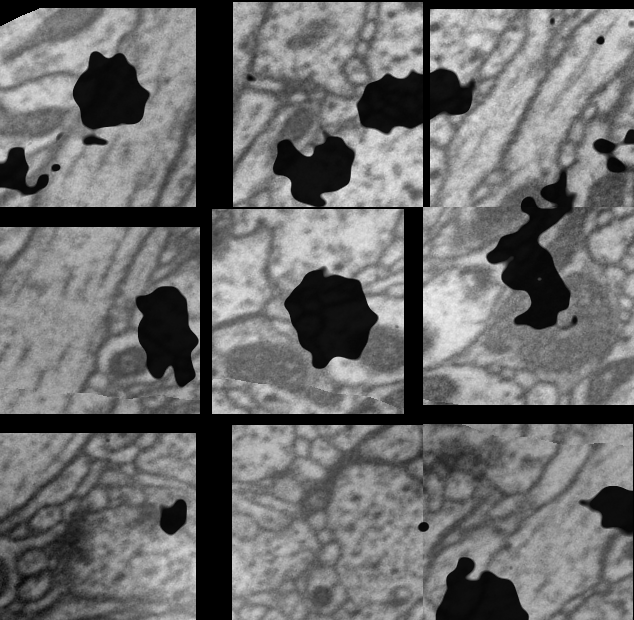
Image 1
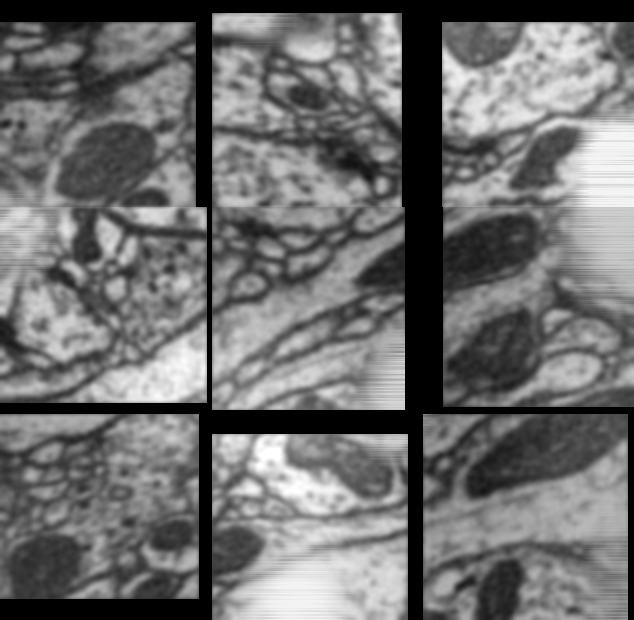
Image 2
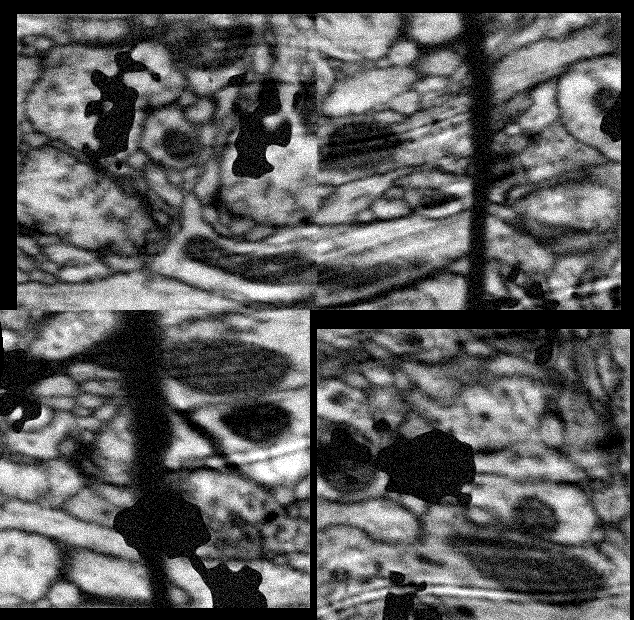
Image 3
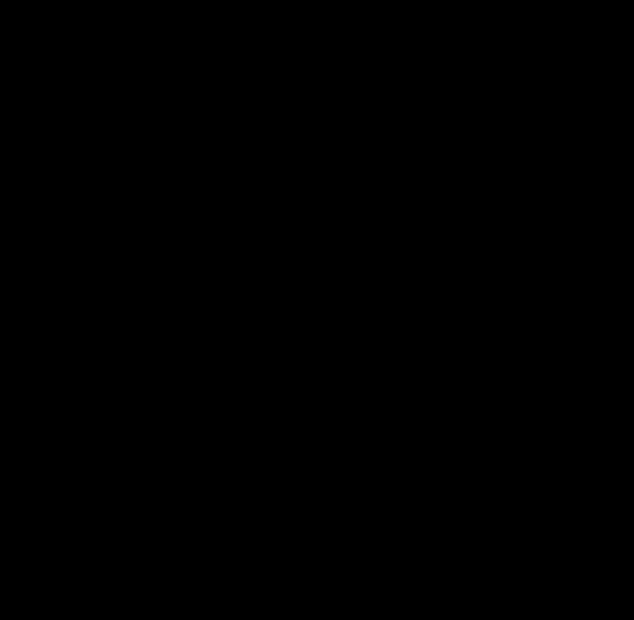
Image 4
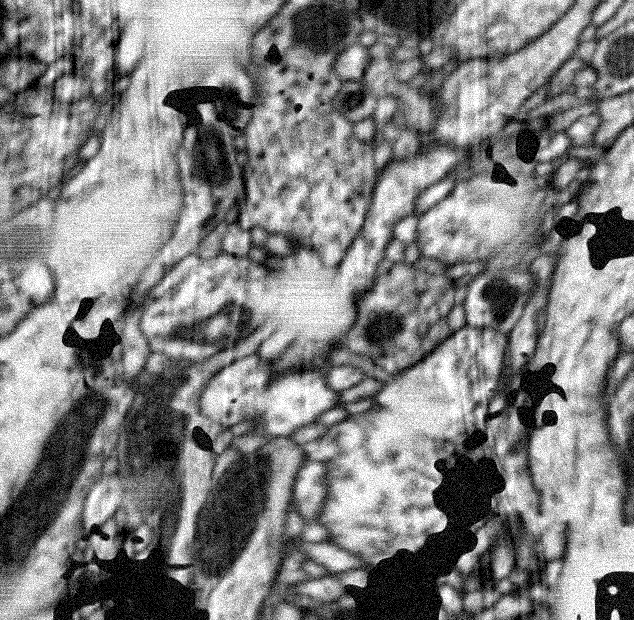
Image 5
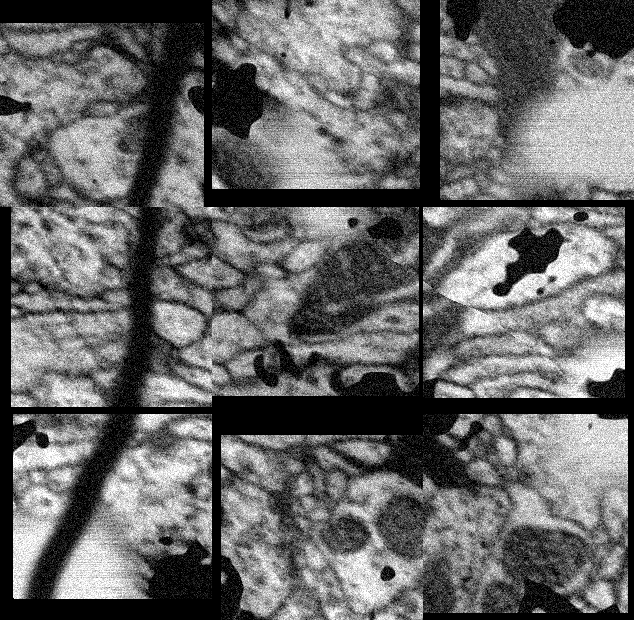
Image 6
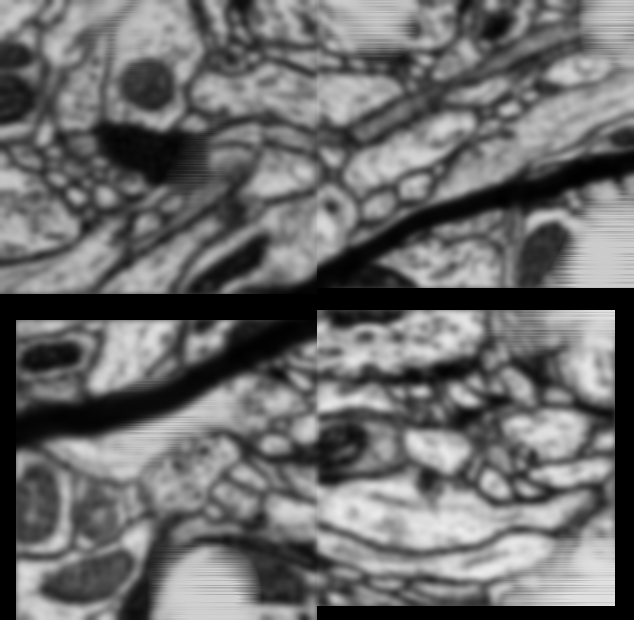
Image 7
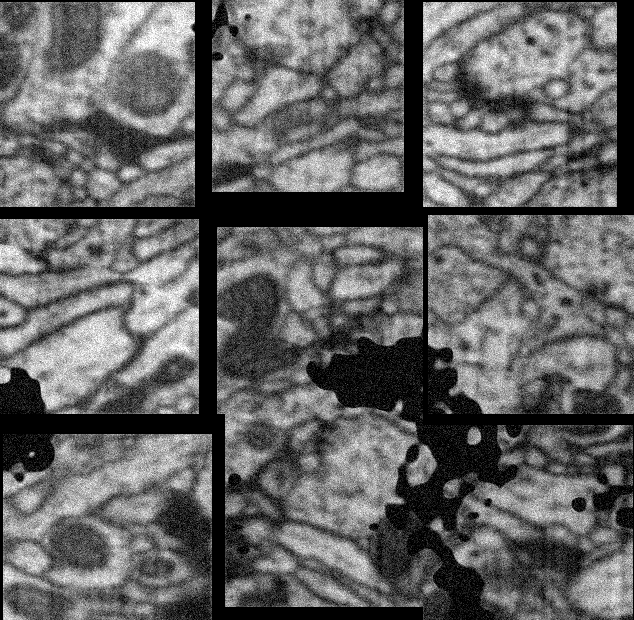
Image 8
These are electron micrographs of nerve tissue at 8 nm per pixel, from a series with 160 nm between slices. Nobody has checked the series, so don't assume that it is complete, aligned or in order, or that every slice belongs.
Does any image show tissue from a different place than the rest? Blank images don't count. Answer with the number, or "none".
none

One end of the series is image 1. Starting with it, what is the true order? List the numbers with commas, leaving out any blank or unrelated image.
1, 5, 2, 3, 8, 6, 7

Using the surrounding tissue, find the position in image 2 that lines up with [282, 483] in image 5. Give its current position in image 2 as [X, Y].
[379, 248]

